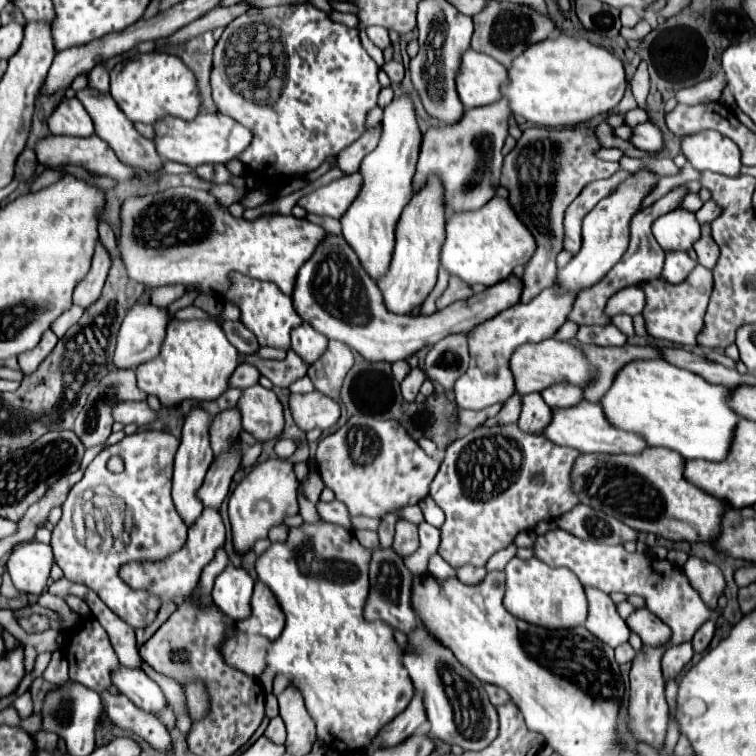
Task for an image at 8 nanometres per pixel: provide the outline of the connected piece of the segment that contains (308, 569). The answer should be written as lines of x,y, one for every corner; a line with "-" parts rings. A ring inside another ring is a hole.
320,517
320,519
314,521
314,523
306,523
306,521
304,521
300,527
292,527
292,529
288,531
286,541
274,541
274,543
256,559
256,565
254,565
254,569
256,569
256,573
258,573
258,579
260,579
264,585
270,587
270,591
274,593
274,597
278,599
278,605
282,607
282,611
284,611
284,615
286,615
286,627
284,627
282,635
280,635
276,641
272,641
270,647
268,647
268,655
266,655
268,667
266,667
266,671
262,673
260,681
262,681
264,689
266,689
266,693
272,693
272,687
270,687
270,685
274,683
274,677
276,677
276,675
286,675
286,677
290,679
290,683
292,683
296,689
300,689
300,693
302,693
302,697
304,697
304,701
306,701
306,709
308,709
310,717
312,717
314,723
316,723
318,737
320,737
330,749
336,749
336,751
340,751
340,753
346,753
346,751
362,751
364,747
368,747
368,743
372,741
372,737
374,737
388,721
392,721
398,713
402,713
402,711
406,709
406,705
410,703
412,695
414,695
414,687
412,687
412,681
410,681
410,677
408,677
408,671
404,669
404,665
402,665
402,661
400,661
402,651
400,651
398,643
394,641
394,637
392,637
392,627
390,627
388,623
384,623
384,621
366,621
366,619
364,619
364,605
366,605
368,589
370,589
370,583
368,583
368,563
370,563
370,551
364,549
364,547
356,541
356,537
354,537
350,531
346,531
346,529
340,527
340,525
328,523
328,521
324,521
324,519

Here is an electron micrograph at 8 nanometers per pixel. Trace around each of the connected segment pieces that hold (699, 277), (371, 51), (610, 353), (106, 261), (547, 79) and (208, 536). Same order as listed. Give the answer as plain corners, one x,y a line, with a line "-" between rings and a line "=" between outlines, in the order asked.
698,265
688,277
688,281
682,281
680,285
670,285
660,279
654,279
642,285
646,293
646,307
642,315
646,319
648,333
656,339
666,339
678,345
698,345
696,337
702,329
702,317
712,291
712,271
=
365,30
359,31
359,37
366,52
374,59
378,67
381,68
385,63
383,51
369,39
=
570,341
586,351
588,359
600,369
600,375
596,377
596,385
590,389
584,389
586,401
600,401
600,397
610,389
616,373
638,359
664,359
662,351
656,347
634,347
634,345
622,345
622,347
596,347
596,345
580,345
578,341
=
98,241
98,243
96,243
96,249
94,249
94,257
92,257
90,271
88,271
88,275
76,285
76,289
74,289
74,301
76,301
80,307
88,307
88,305
92,305
92,301
96,301
96,299
100,297
110,267
112,267
110,253
108,253
106,247
=
554,35
536,45
530,45
508,69
508,83
502,85
502,97
508,99
508,107
514,115
524,117
526,121
542,127
568,127
578,125
594,115
608,113
616,107
626,89
626,75
622,63
606,49
588,43
582,37
572,35
=
204,509
198,521
188,529
188,541
186,545
168,555
162,561
134,561
120,567
120,577
130,585
132,589
144,589
156,597
160,597
160,603
172,603
174,597
184,597
196,589
196,583
200,581
200,573
208,561
212,561
214,553
224,545
224,523
220,519
220,513
214,509

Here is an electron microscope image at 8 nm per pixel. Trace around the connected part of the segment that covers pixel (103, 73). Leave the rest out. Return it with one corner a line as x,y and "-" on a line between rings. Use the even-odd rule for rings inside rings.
104,63
96,65
88,75
88,85
96,87
98,91
108,91
108,83
110,83
110,73
108,73
106,65

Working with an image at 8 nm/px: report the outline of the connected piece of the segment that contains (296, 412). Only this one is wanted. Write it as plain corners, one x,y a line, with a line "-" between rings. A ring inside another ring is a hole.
318,391
304,393
304,395
290,395
290,411
296,425
302,431
312,429
330,429
340,419
340,405
338,401
320,395

